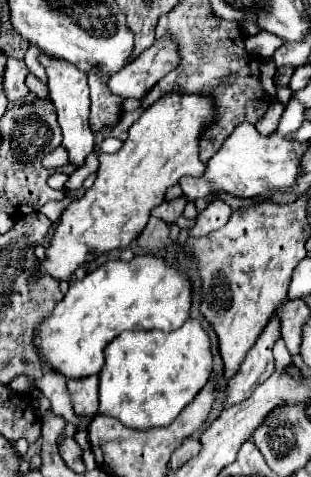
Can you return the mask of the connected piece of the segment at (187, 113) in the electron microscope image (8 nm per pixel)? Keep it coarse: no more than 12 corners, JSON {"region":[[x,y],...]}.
{"region":[[163,95],[61,213],[43,273],[125,249],[185,175],[215,103]]}

